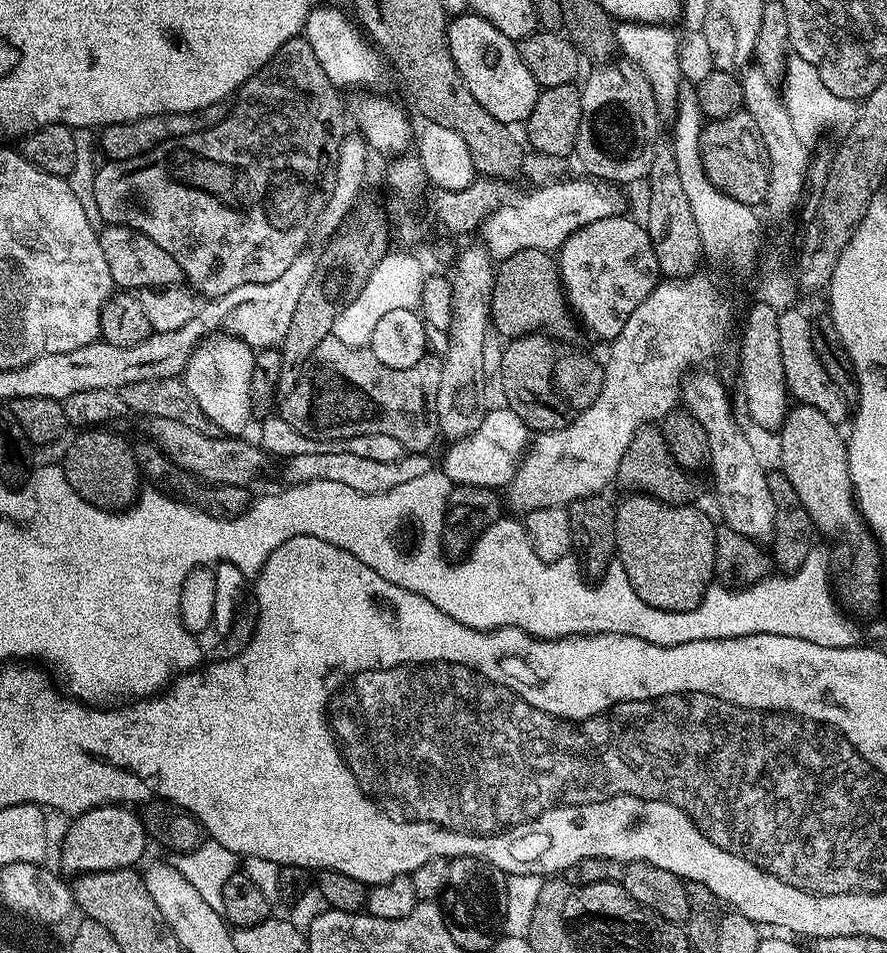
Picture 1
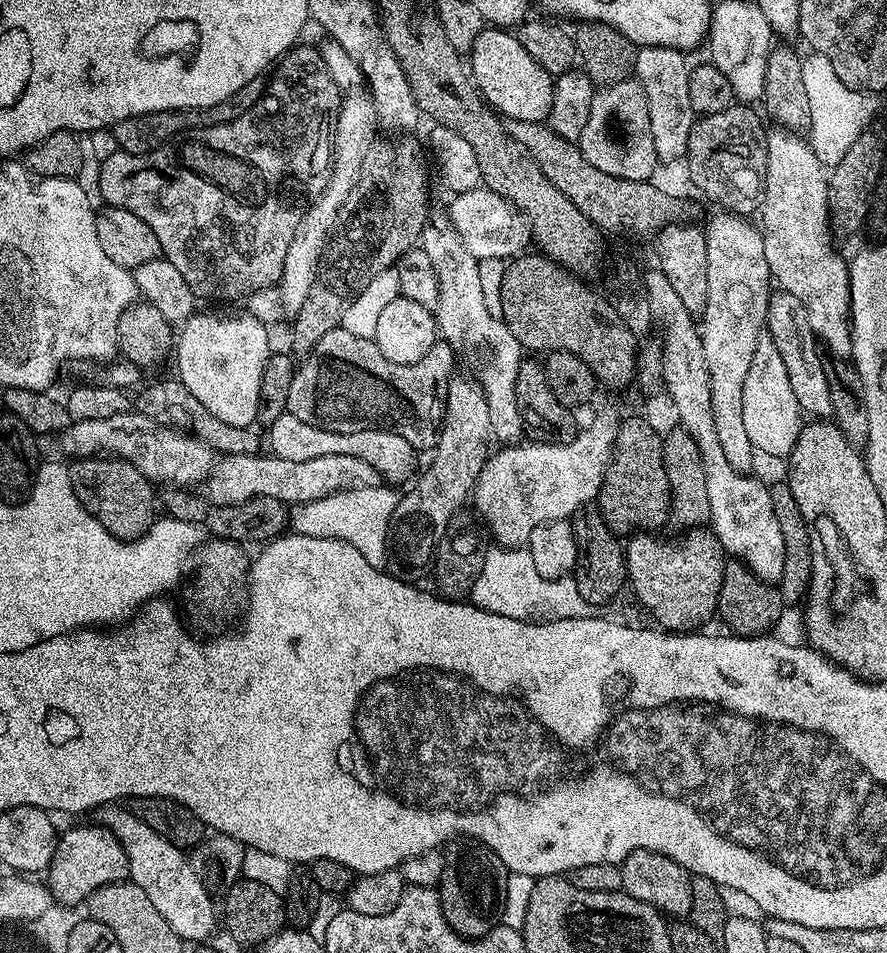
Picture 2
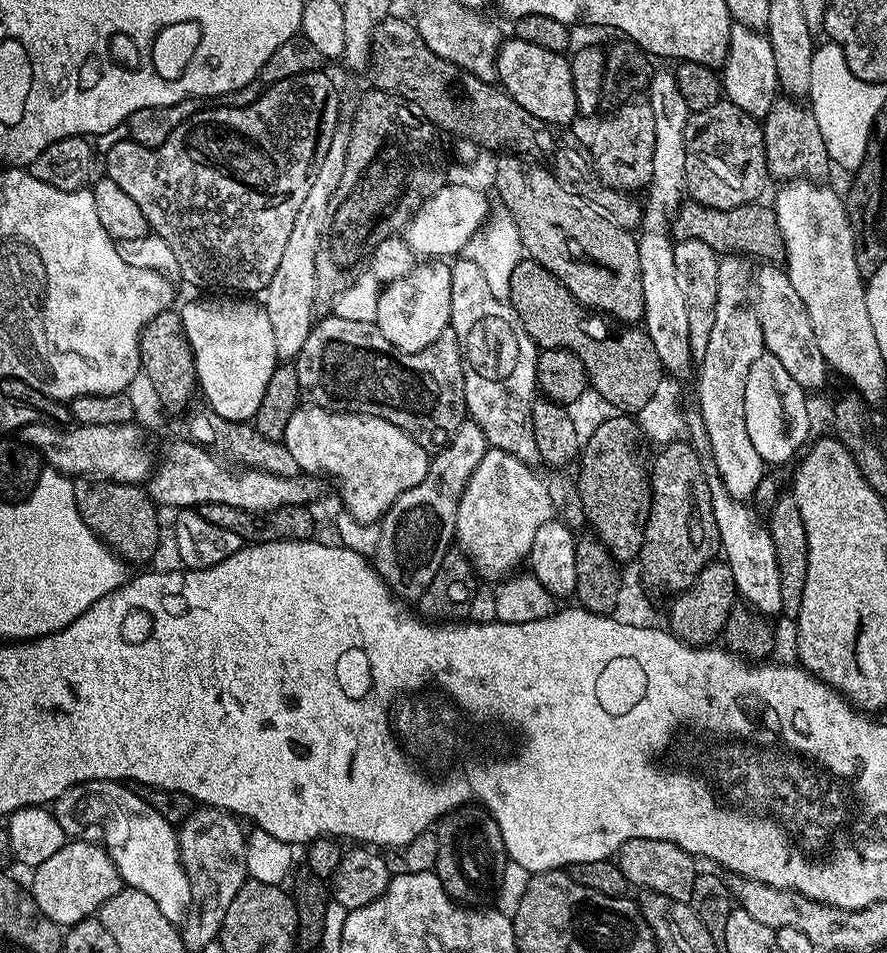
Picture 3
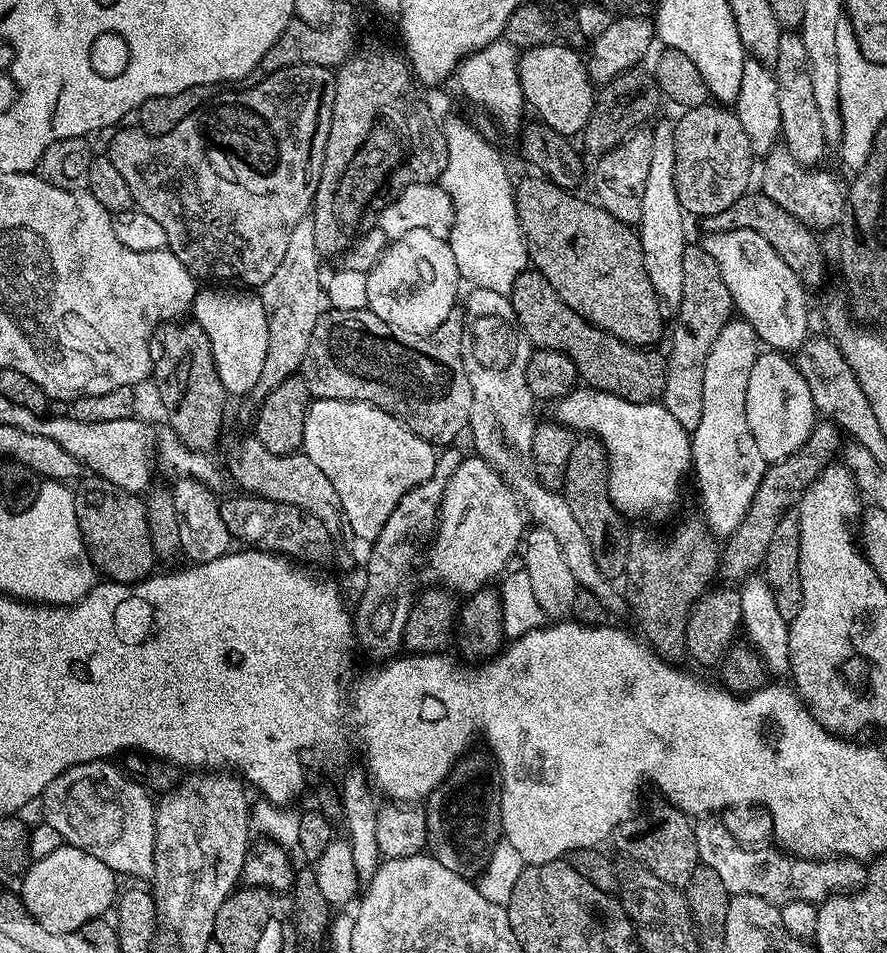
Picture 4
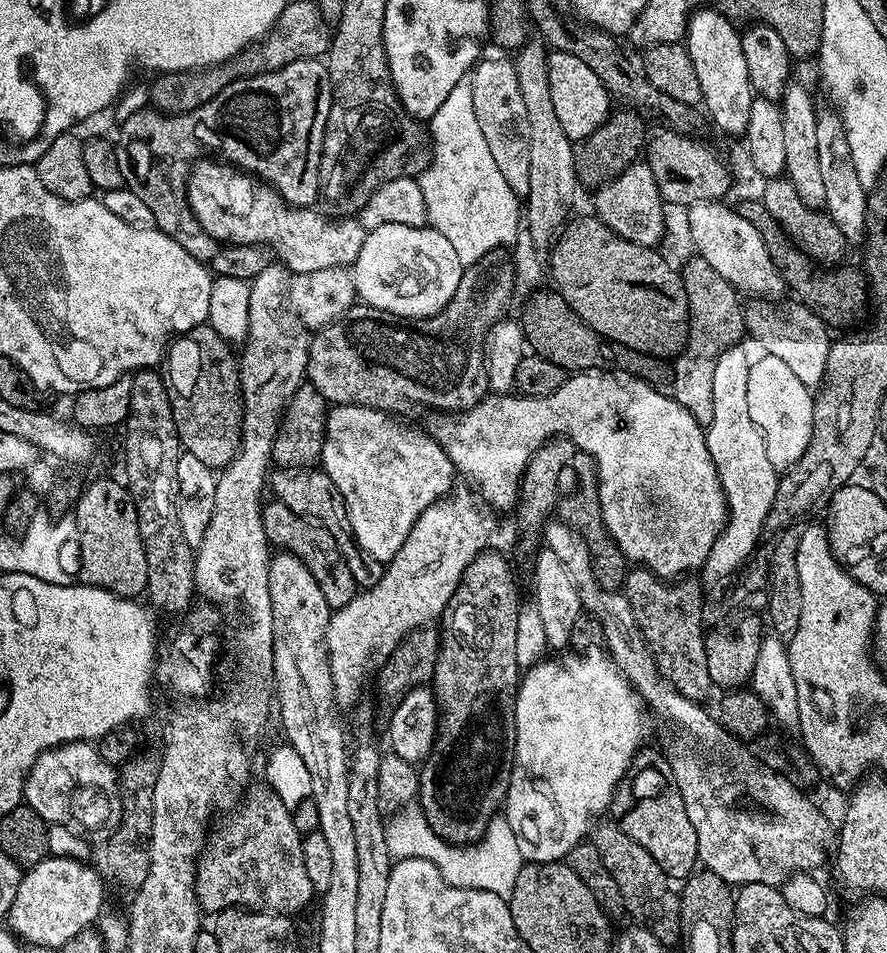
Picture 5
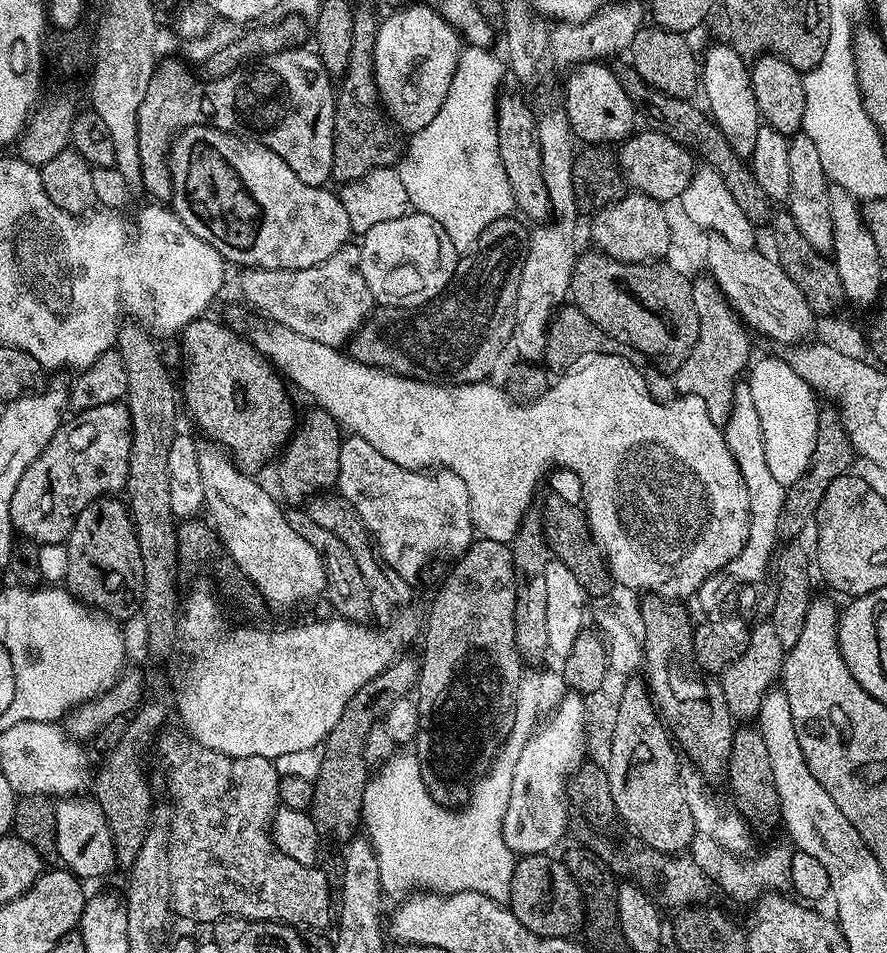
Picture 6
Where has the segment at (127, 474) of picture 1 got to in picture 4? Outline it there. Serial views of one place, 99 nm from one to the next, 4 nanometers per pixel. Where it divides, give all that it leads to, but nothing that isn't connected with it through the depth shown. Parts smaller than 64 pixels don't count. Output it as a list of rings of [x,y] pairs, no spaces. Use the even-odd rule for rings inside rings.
[[[95,474],[87,478],[81,479],[74,488],[76,517],[97,573],[114,584],[134,585],[147,580],[153,575],[155,568],[152,567],[158,564],[158,557],[151,546],[145,501],[137,493],[122,490],[122,486],[114,486],[114,482]]]

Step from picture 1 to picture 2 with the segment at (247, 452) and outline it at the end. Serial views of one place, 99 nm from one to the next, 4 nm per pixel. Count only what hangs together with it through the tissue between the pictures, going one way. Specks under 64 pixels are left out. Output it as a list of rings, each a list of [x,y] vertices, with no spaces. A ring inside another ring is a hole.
[[[135,410],[126,414],[117,414],[111,418],[94,418],[90,422],[73,420],[72,424],[62,433],[59,433],[60,448],[68,458],[82,456],[120,456],[130,466],[138,466],[147,480],[158,486],[196,486],[203,485],[212,473],[214,453],[209,444],[203,444],[199,438],[179,428],[154,422],[154,418],[146,418],[146,414]]]

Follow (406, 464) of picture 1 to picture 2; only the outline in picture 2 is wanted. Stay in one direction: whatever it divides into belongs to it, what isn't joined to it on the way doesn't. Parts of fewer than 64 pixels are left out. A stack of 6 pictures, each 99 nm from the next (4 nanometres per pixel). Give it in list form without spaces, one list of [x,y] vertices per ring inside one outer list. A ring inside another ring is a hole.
[[[257,454],[247,456],[221,455],[213,463],[212,473],[206,481],[206,499],[209,504],[245,504],[248,500],[262,498],[278,498],[285,506],[295,506],[314,502],[318,498],[326,498],[335,492],[342,490],[358,490],[359,488],[381,487],[382,477],[370,462],[362,462],[362,458],[354,458],[354,454],[322,454],[322,458],[306,458],[306,462],[290,462],[290,458],[282,458],[275,454]]]

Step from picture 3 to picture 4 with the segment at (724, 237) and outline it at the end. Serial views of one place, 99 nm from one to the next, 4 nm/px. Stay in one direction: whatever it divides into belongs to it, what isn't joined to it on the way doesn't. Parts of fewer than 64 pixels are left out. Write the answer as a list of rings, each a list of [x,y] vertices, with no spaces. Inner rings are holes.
[[[749,190],[742,198],[738,198],[733,206],[718,214],[710,215],[703,219],[704,230],[709,232],[725,232],[734,229],[750,229],[762,234],[770,243],[770,246],[777,250],[778,256],[795,272],[799,272],[800,280],[807,286],[818,285],[826,274],[826,262],[814,238],[815,233],[792,214],[783,210],[776,202],[759,190]]]

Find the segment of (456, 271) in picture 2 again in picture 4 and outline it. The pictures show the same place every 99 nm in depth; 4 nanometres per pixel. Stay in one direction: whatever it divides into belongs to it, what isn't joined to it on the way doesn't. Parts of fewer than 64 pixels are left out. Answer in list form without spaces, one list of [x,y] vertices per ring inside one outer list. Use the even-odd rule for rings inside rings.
[[[473,287],[471,291],[468,309],[462,312],[462,358],[472,390],[468,428],[472,432],[472,444],[476,447],[473,448],[475,455],[480,456],[512,487],[512,493],[520,499],[531,523],[550,530],[550,534],[558,538],[558,546],[562,546],[562,554],[570,565],[570,574],[574,574],[577,585],[597,596],[609,613],[625,611],[625,597],[621,593],[619,596],[616,593],[617,585],[602,574],[594,546],[586,530],[582,530],[578,518],[574,518],[574,510],[570,510],[570,502],[566,502],[563,491],[546,487],[538,478],[532,449],[538,420],[532,417],[534,401],[530,386],[526,386],[526,366],[532,357],[534,345],[522,330],[508,296],[485,288]]]

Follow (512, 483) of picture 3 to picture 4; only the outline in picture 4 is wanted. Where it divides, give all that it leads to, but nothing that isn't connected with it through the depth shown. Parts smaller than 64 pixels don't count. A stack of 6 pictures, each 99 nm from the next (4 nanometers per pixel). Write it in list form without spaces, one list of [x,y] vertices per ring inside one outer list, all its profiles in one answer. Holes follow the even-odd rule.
[[[465,455],[461,459],[458,470],[450,478],[446,486],[446,494],[442,498],[440,507],[440,523],[435,537],[426,552],[426,568],[433,576],[433,581],[439,582],[445,589],[453,593],[471,594],[489,587],[496,575],[503,573],[511,562],[512,555],[517,555],[526,535],[526,512],[520,499],[512,493],[512,487],[505,482],[499,473],[489,466],[480,456]]]

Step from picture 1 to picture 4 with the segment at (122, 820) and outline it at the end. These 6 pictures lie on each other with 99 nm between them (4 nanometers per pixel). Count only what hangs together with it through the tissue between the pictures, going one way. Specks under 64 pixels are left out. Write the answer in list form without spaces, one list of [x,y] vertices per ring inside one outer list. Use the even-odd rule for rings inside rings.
[[[61,846],[54,854],[33,859],[23,873],[18,895],[26,910],[42,924],[46,930],[54,930],[54,934],[67,936],[78,930],[91,920],[99,920],[104,912],[113,907],[118,899],[116,888],[117,873],[106,866],[106,862],[98,862],[94,854],[86,854],[86,850]]]

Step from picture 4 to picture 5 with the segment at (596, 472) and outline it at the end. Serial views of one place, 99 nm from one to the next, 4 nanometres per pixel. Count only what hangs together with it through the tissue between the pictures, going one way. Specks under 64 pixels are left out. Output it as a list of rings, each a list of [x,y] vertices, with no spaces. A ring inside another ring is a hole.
[[[577,451],[576,457],[572,459],[571,471],[580,472],[576,476],[576,489],[572,493],[561,495],[558,501],[558,518],[570,530],[574,530],[582,536],[582,542],[586,542],[592,569],[596,571],[598,582],[602,590],[619,592],[623,589],[626,575],[626,561],[622,550],[618,550],[618,544],[606,530],[606,522],[602,522],[602,508],[598,502],[598,486],[596,485],[596,473],[593,471],[592,459],[585,452]]]

